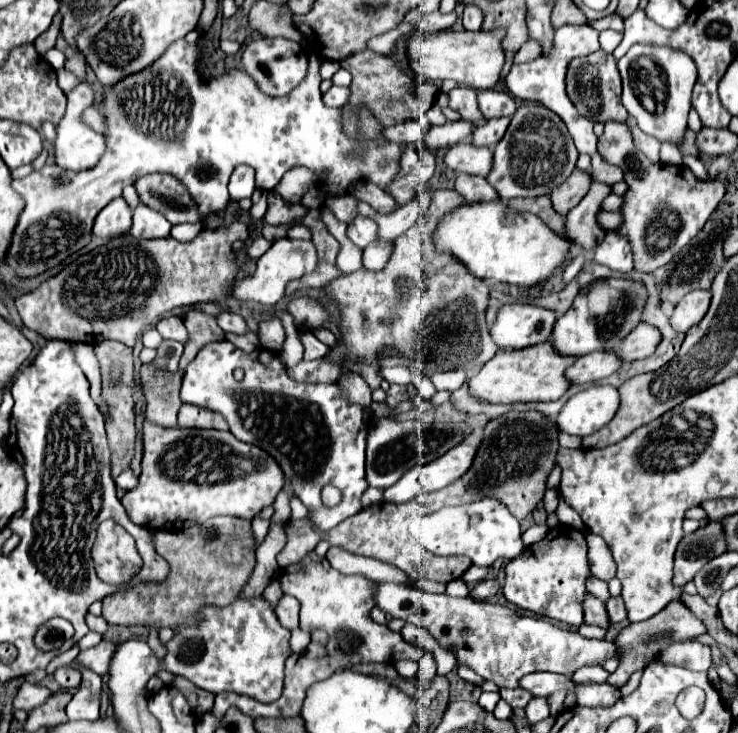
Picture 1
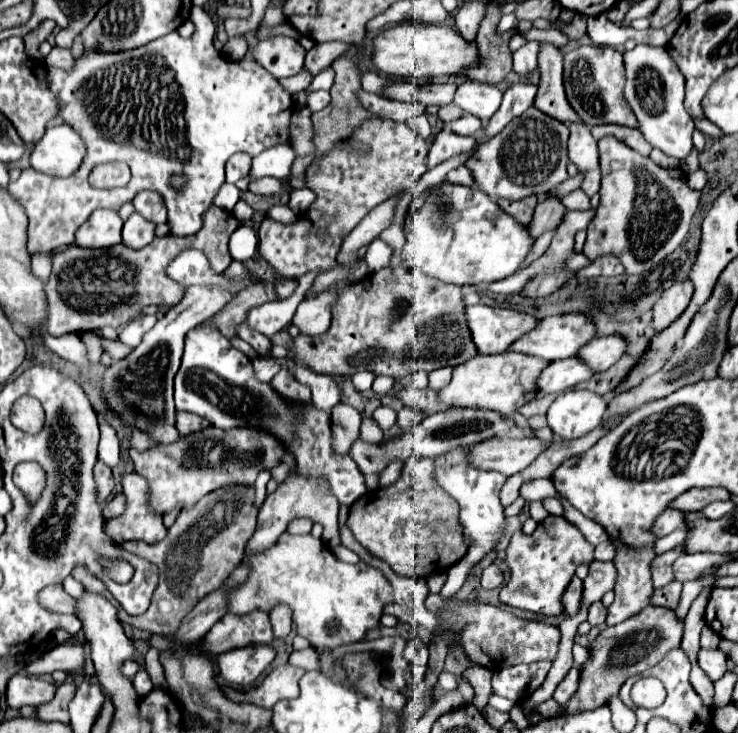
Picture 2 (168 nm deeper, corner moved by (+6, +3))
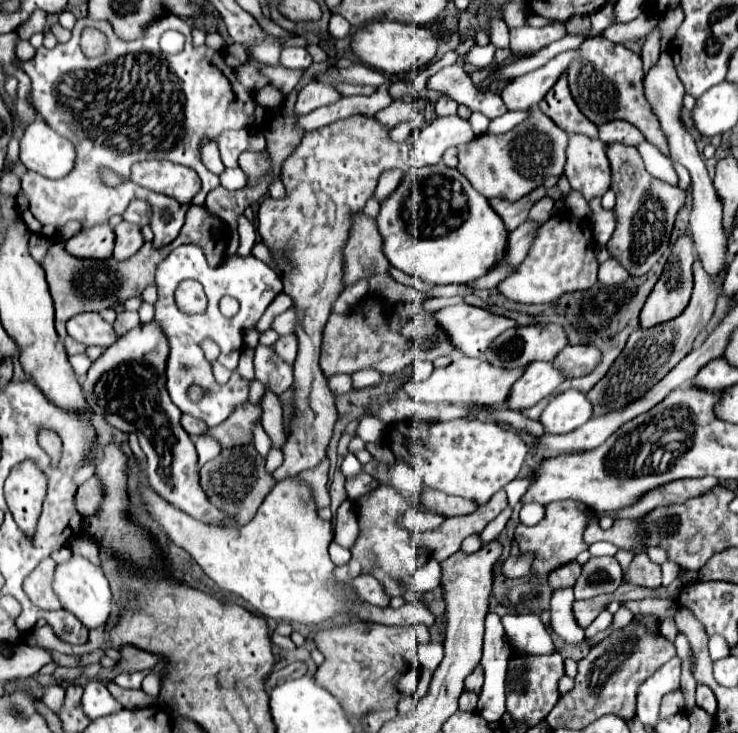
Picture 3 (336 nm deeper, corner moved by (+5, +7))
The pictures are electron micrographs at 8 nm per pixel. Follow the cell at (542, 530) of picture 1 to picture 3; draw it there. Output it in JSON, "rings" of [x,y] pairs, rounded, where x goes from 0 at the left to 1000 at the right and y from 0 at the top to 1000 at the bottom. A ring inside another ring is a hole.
{"rings":[[[709,688],[706,698],[703,698],[703,707],[711,718],[722,718],[722,715],[730,715],[738,704],[738,690],[728,690],[728,688]]]}

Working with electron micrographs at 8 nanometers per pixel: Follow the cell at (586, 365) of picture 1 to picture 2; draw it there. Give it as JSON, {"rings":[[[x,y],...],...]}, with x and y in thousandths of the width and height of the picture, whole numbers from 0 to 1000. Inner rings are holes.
{"rings":[[[764,488],[764,494],[748,494],[732,513],[729,518],[729,529],[737,538],[759,538],[770,529],[778,529],[786,521],[794,521],[797,516],[802,516],[802,502],[780,488]]]}

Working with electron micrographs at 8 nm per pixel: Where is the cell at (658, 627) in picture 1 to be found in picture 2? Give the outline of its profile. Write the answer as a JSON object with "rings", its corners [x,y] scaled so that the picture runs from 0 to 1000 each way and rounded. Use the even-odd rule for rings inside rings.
{"rings":[[[878,827],[867,838],[846,849],[818,857],[805,873],[805,879],[799,881],[802,898],[789,909],[786,939],[775,950],[775,955],[762,963],[762,971],[775,974],[783,969],[805,969],[821,960],[821,955],[829,947],[837,947],[848,925],[883,911],[900,898],[905,887],[921,881],[924,859],[927,859],[924,854],[927,854],[927,846],[919,846],[913,832],[897,829],[897,827]]]}

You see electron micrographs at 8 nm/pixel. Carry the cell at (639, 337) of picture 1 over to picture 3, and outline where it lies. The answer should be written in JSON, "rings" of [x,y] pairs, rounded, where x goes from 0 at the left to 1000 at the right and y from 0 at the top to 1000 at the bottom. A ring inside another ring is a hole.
{"rings":[[[804,469],[790,472],[766,472],[755,488],[749,488],[749,497],[755,505],[766,510],[766,516],[787,516],[806,505],[806,499],[814,491],[814,480]]]}

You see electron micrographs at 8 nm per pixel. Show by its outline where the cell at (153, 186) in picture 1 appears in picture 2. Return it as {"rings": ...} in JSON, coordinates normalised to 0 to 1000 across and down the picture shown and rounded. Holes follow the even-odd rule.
{"rings":[[[192,259],[190,265],[184,265],[184,270],[179,276],[182,276],[182,284],[203,303],[222,306],[228,300],[228,286],[225,286],[222,270],[217,265],[211,265],[206,259],[203,262]]]}

